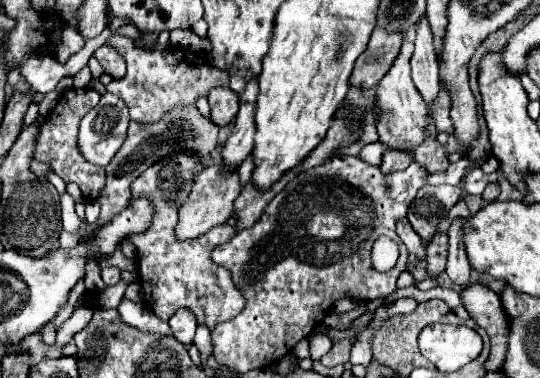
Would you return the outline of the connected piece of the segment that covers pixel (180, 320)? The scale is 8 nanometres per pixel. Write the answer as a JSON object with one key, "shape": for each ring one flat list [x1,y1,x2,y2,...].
{"shape":[[187,308,177,310,177,312,169,318,169,326,171,326,171,330,173,330,173,336,175,336,181,344,189,346,189,344,193,342,195,328,197,328,197,320,195,320,193,312,189,312]]}

